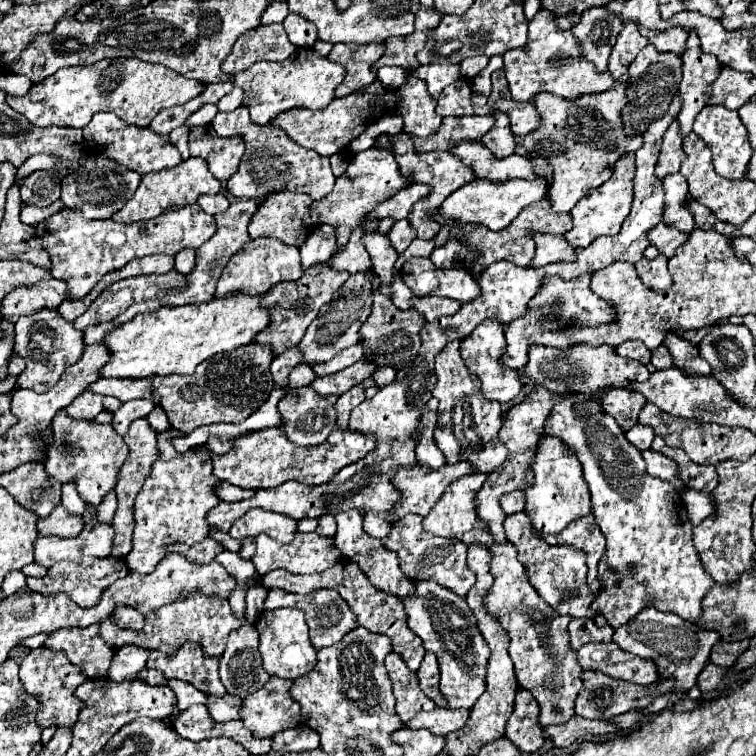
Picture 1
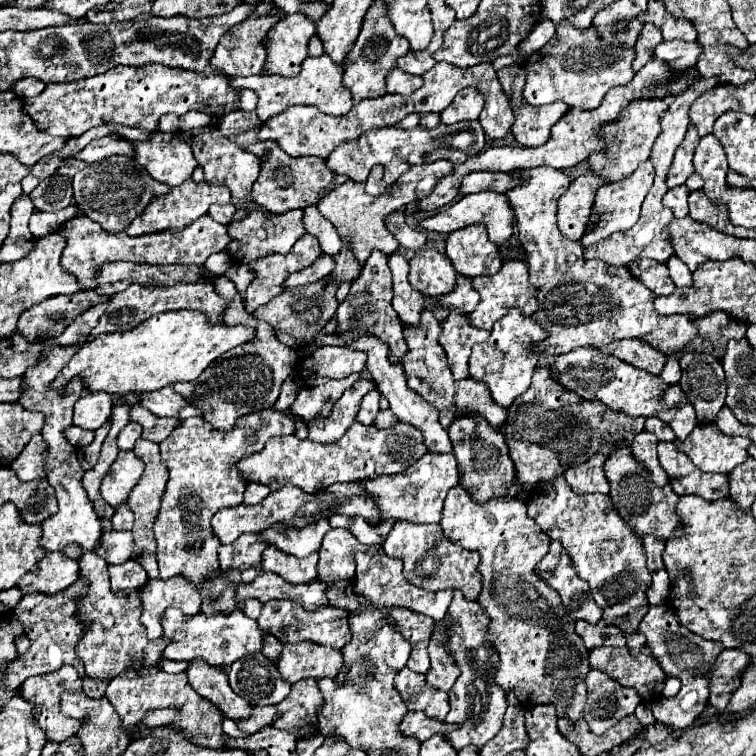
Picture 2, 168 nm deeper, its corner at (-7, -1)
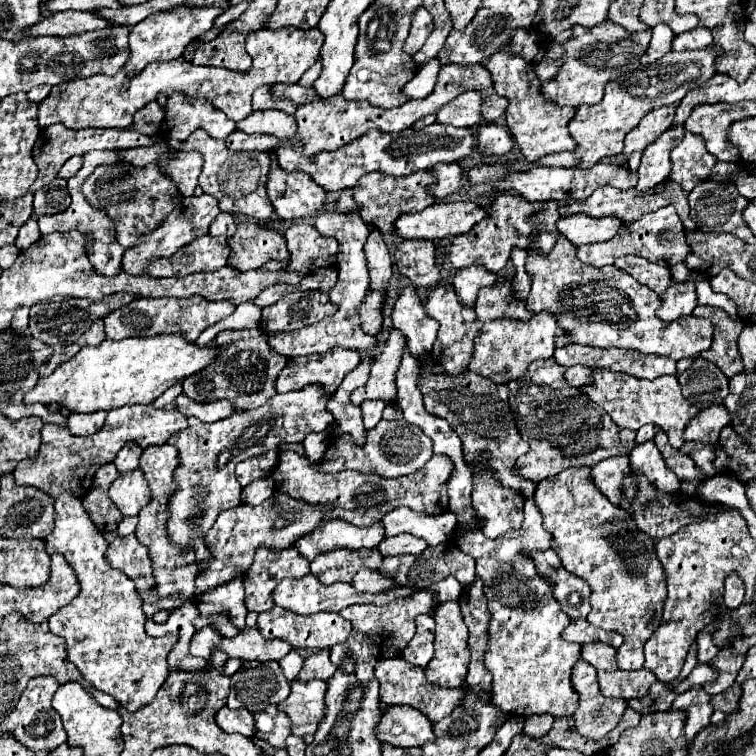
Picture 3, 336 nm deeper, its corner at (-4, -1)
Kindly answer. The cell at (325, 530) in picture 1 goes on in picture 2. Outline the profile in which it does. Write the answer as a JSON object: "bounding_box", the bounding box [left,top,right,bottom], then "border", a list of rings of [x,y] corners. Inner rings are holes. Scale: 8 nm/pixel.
{"bounding_box":[318,528,366,582],"border":[[[332,528],[322,542],[318,578],[324,582],[346,580],[354,576],[354,552],[366,548],[346,528]]]}

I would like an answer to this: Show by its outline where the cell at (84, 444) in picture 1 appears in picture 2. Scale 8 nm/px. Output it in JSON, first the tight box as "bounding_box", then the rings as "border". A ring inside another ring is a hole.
{"bounding_box":[100,450,144,506],"border":[[[120,450],[118,458],[112,462],[108,474],[102,480],[100,494],[110,506],[118,506],[126,502],[130,490],[138,482],[144,472],[142,460],[132,450]]]}

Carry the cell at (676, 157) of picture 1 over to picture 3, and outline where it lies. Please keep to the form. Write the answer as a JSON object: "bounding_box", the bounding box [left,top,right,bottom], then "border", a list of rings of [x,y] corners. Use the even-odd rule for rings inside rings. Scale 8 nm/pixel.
{"bounding_box":[671,132,715,192],"border":[[[691,132],[671,150],[671,180],[681,184],[687,192],[691,192],[697,184],[709,180],[711,170],[715,166],[715,156],[711,156],[705,148],[705,140]]]}

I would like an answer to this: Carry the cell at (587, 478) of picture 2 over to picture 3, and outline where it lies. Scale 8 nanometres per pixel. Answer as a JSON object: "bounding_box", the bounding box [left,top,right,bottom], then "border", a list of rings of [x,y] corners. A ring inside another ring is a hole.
{"bounding_box":[591,456,631,504],"border":[[[615,456],[611,460],[603,460],[591,470],[595,486],[609,498],[611,504],[621,504],[623,500],[623,480],[631,474],[629,456]]]}

